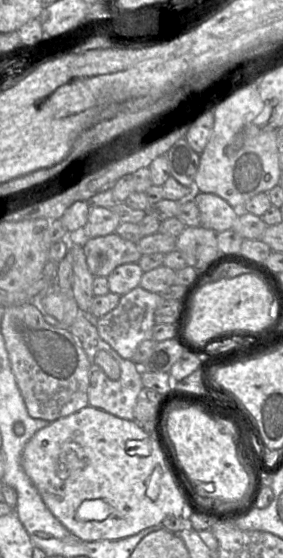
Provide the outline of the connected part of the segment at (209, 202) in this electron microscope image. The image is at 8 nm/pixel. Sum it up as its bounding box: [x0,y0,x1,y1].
[191,191,238,233]

